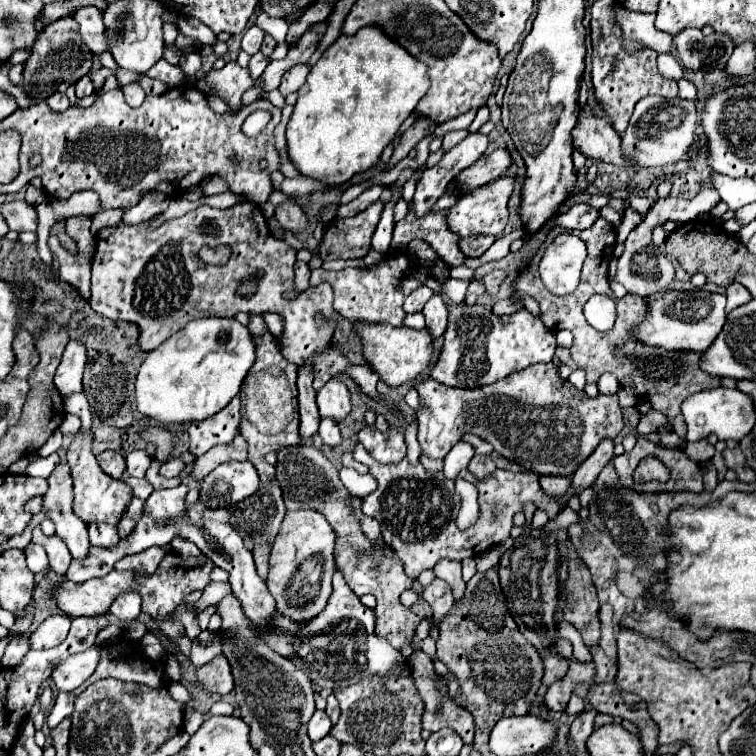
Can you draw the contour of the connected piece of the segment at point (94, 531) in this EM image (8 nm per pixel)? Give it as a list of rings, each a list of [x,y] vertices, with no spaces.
[[[89,524],[89,540],[91,544],[99,544],[99,546],[115,546],[119,542],[117,530],[115,526],[109,524]]]

